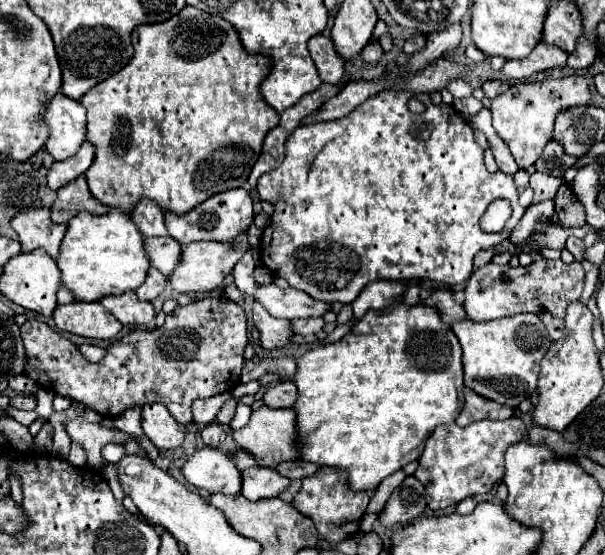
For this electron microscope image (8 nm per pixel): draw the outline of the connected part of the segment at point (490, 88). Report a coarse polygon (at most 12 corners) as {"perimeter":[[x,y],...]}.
{"perimeter":[[489,80],[481,88],[487,98],[507,90],[505,82]]}

